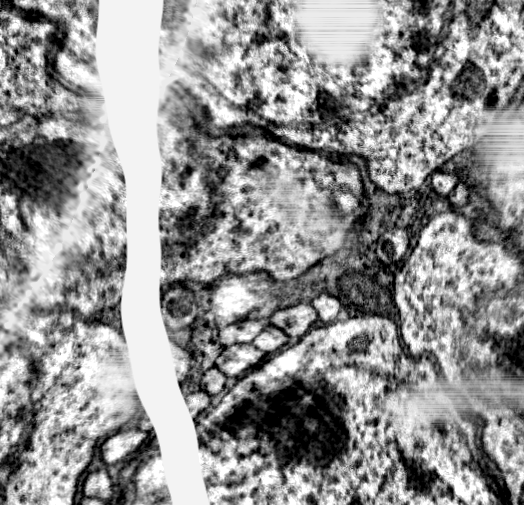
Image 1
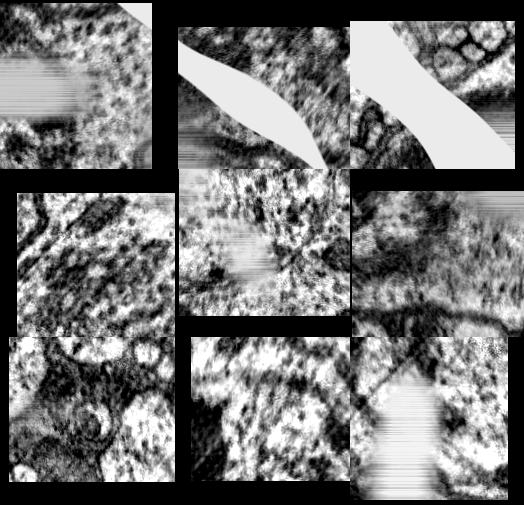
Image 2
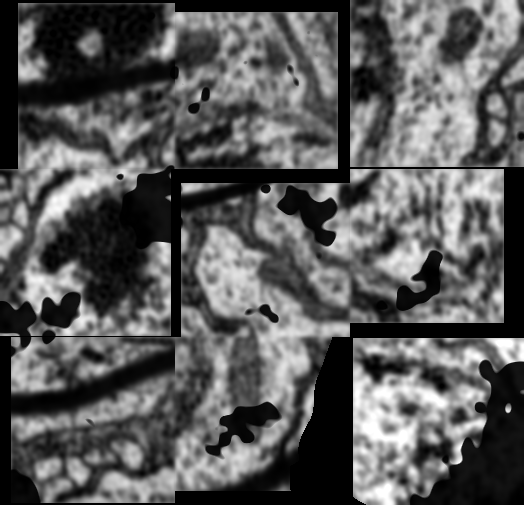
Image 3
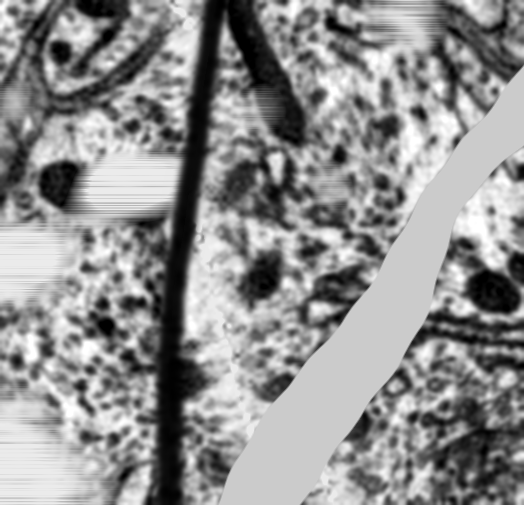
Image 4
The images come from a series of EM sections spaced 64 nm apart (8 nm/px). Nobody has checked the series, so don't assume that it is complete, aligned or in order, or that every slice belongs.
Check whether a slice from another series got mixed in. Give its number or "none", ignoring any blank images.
4

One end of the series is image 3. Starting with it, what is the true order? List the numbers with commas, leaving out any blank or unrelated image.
3, 1, 2

